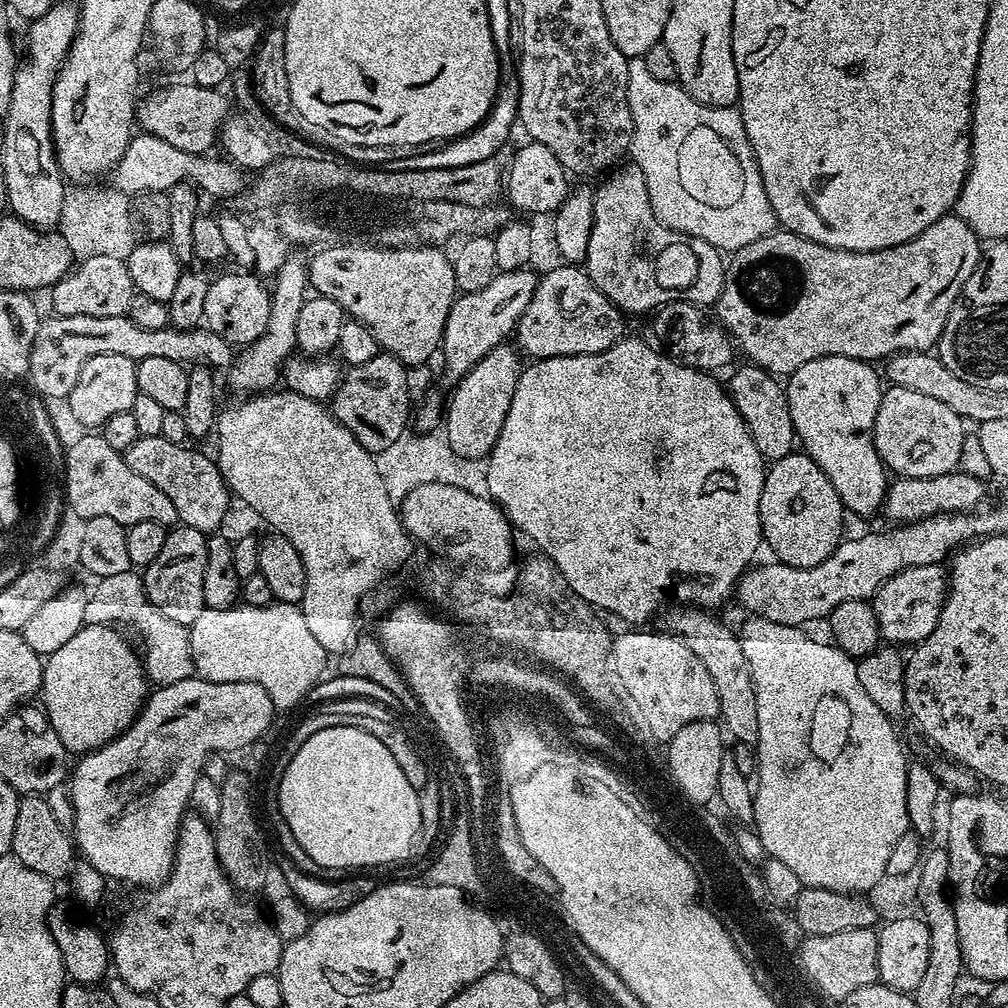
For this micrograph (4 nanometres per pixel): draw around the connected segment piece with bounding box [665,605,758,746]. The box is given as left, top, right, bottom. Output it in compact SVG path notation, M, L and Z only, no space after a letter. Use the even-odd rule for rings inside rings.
M693 605L676 606L666 616L665 627L669 633L687 642L710 673L719 698L719 719L725 731L741 744L755 745L758 740L757 698L754 695L752 675L746 656L742 652L739 635L728 628L713 613Z

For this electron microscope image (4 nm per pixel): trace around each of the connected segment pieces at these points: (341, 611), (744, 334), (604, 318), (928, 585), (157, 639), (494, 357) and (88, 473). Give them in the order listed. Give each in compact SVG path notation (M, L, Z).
M269 390L263 394L249 395L241 400L244 400L241 404L232 404L225 412L223 409L219 413L214 429L214 437L216 436L217 440L214 459L220 466L222 478L228 483L229 493L235 499L237 496L246 507L253 508L272 527L269 529L275 535L285 536L294 546L294 550L298 550L302 558L302 566L306 566L306 594L302 594L298 605L299 610L306 618L306 626L312 631L314 639L321 644L324 651L329 654L339 654L348 647L353 639L352 631L356 628L356 607L359 606L360 599L371 588L378 587L383 582L384 576L398 571L411 558L414 541L404 529L398 505L392 502L389 495L386 494L385 485L375 466L375 455L366 451L362 443L358 442L358 438L342 422L336 420L332 412L321 401L302 398L302 394L287 390Z
M955 214L938 218L938 222L930 222L922 234L910 238L910 242L902 242L898 246L890 246L886 250L870 250L869 252L855 252L854 250L838 250L830 246L822 246L818 242L810 242L810 238L802 238L793 232L777 230L750 242L750 246L742 246L737 252L731 253L724 270L724 284L718 290L720 296L716 300L715 319L721 329L734 341L735 347L748 355L747 359L758 368L764 368L777 378L791 376L798 366L806 362L814 362L814 358L827 356L841 356L855 360L869 362L887 361L889 356L896 356L900 352L926 352L935 349L940 343L940 335L946 326L946 318L950 318L950 310L956 304L956 299L962 294L970 274L978 266L982 255L982 241L964 219Z
M580 266L560 267L564 268L552 268L545 276L541 275L537 279L534 298L530 298L530 306L526 306L522 318L516 324L515 343L518 345L519 351L525 357L527 357L526 355L532 356L528 358L533 361L555 356L592 356L595 352L605 352L625 335L625 313L612 304L610 298L606 298L606 294L602 294L598 290L598 286L594 286L587 271Z
M944 564L910 566L890 577L870 600L878 618L881 637L892 646L915 646L926 639L934 630L934 626L938 626L944 601L948 599L949 579L950 572Z
M129 570L122 574L101 576L93 584L96 585L90 588L86 598L85 625L133 624L144 638L143 668L147 679L153 685L173 684L193 679L196 667L192 661L188 628L166 618L166 614L162 614L162 610L158 610L158 606L150 602L144 589L144 577L139 571Z
M511 343L499 344L486 358L482 358L466 375L460 377L452 392L452 401L446 404L446 424L448 432L446 439L454 454L467 462L483 461L492 452L492 447L498 442L498 434L502 434L502 426L506 422L506 414L510 414L510 402L514 402L514 390L518 386L518 378L522 371L521 357Z
M86 434L66 448L63 457L63 491L66 493L67 507L81 521L90 518L114 518L114 522L125 526L134 522L162 522L165 526L177 523L174 502L154 486L146 482L142 474L130 470L118 450L104 440L100 434Z

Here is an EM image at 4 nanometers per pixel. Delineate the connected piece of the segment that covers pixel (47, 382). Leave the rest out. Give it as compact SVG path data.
M52 314L49 317L49 320L47 317L40 321L28 367L28 376L36 379L35 391L44 398L68 397L70 390L74 390L74 382L78 382L80 367L98 354L122 354L122 358L134 361L170 358L185 366L203 362L213 370L227 370L234 359L233 345L204 326L190 330L178 330L171 326L162 330L142 330L142 326L134 323L128 315L86 318L86 314L78 314L78 318L66 318Z

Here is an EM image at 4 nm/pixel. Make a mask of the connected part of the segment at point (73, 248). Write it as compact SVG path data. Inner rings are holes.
M90 186L69 189L63 198L58 230L67 242L68 251L75 259L109 255L110 258L128 260L136 248L138 238L130 222L129 195L115 188L92 190Z

